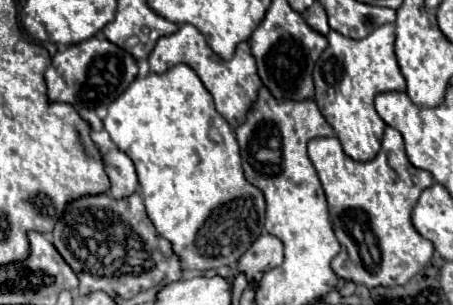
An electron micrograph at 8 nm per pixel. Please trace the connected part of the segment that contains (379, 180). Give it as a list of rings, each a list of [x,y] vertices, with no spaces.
[[[385,129],[381,151],[371,161],[353,161],[341,149],[337,137],[313,139],[309,143],[309,157],[327,195],[333,231],[341,241],[341,253],[331,263],[341,279],[351,279],[367,287],[405,285],[429,263],[435,251],[433,243],[415,231],[411,211],[419,193],[432,185],[433,177],[411,165],[397,129]]]

